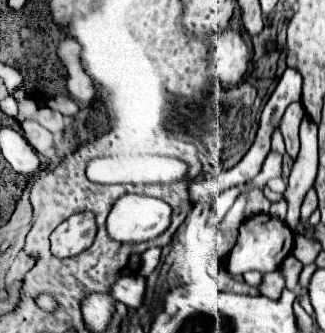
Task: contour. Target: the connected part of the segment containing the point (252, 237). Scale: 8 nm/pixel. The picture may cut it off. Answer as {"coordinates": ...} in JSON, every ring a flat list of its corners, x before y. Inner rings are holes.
{"coordinates":[[255,214,253,218,245,220,241,224,241,234,239,234,239,242,235,244,235,248,231,250,229,258,227,258,227,271,230,275,242,275,250,270,257,272,275,272,281,268,283,260,291,254,293,250,293,232,289,230,289,226,285,226,285,222,269,216,269,214]]}

